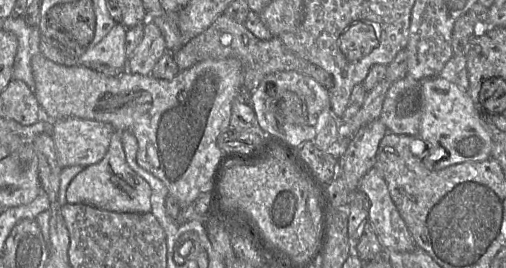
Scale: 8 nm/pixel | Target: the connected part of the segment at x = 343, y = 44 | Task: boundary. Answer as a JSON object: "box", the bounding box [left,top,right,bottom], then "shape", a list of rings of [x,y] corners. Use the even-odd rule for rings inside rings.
{"box":[339,20,379,62],"shape":[[[363,20],[354,23],[339,37],[339,49],[349,62],[357,62],[369,55],[378,45],[379,25]]]}

